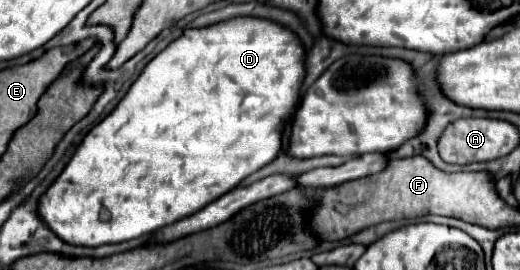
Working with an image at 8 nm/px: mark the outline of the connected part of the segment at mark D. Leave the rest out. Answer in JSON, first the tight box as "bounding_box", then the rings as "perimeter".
{"bounding_box":[39,17,307,247],"perimeter":[[[233,17],[209,27],[199,29],[185,29],[185,33],[171,41],[157,57],[153,57],[137,81],[131,85],[127,95],[117,103],[113,113],[109,113],[103,121],[99,121],[81,141],[77,151],[73,153],[71,161],[63,169],[63,173],[57,177],[57,181],[47,189],[47,193],[39,201],[39,215],[43,221],[67,243],[71,245],[87,245],[97,247],[105,243],[121,243],[129,239],[137,239],[145,233],[163,229],[183,217],[189,217],[209,205],[211,201],[219,199],[223,193],[229,193],[235,189],[247,175],[255,173],[257,169],[271,163],[281,147],[283,147],[283,129],[287,123],[291,123],[291,117],[295,117],[295,109],[299,109],[301,97],[301,85],[305,81],[305,59],[307,51],[301,39],[291,31],[283,29],[283,25],[275,25],[275,21],[263,21],[261,17]]]}

